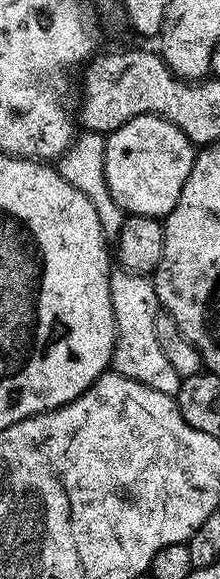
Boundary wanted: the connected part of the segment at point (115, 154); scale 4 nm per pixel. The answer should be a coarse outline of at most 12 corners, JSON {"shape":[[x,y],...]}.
{"shape":[[158,114],[107,135],[103,172],[126,215],[175,208],[195,143]]}

